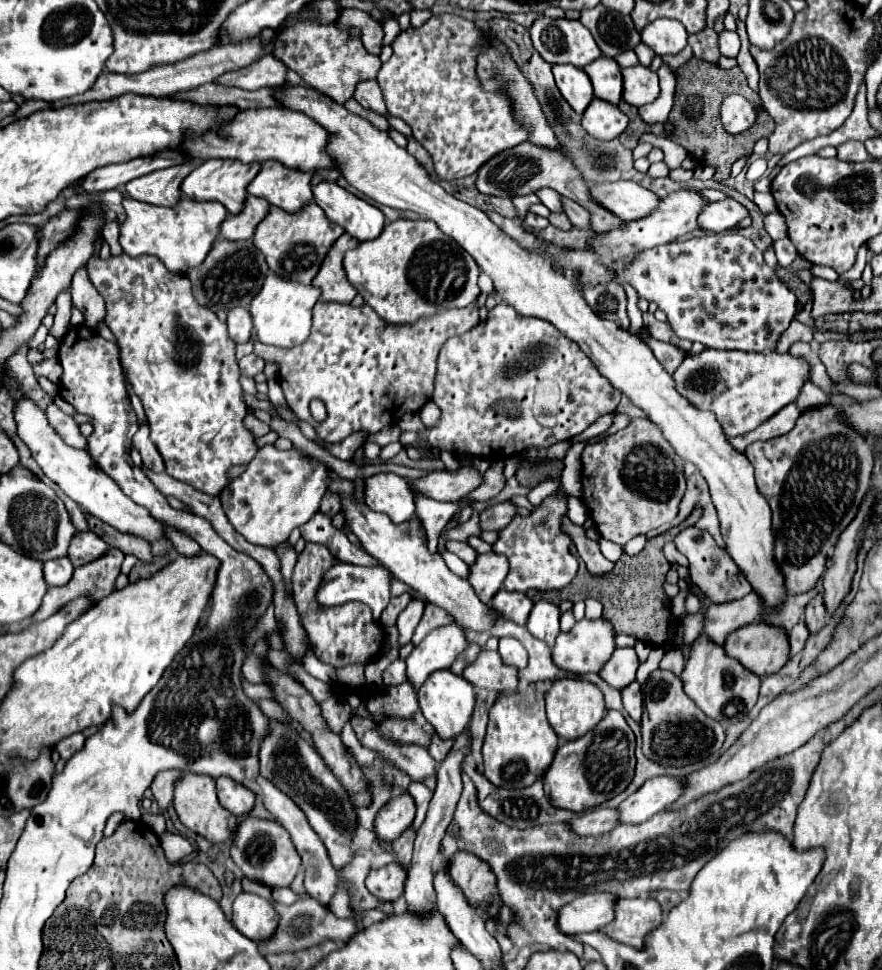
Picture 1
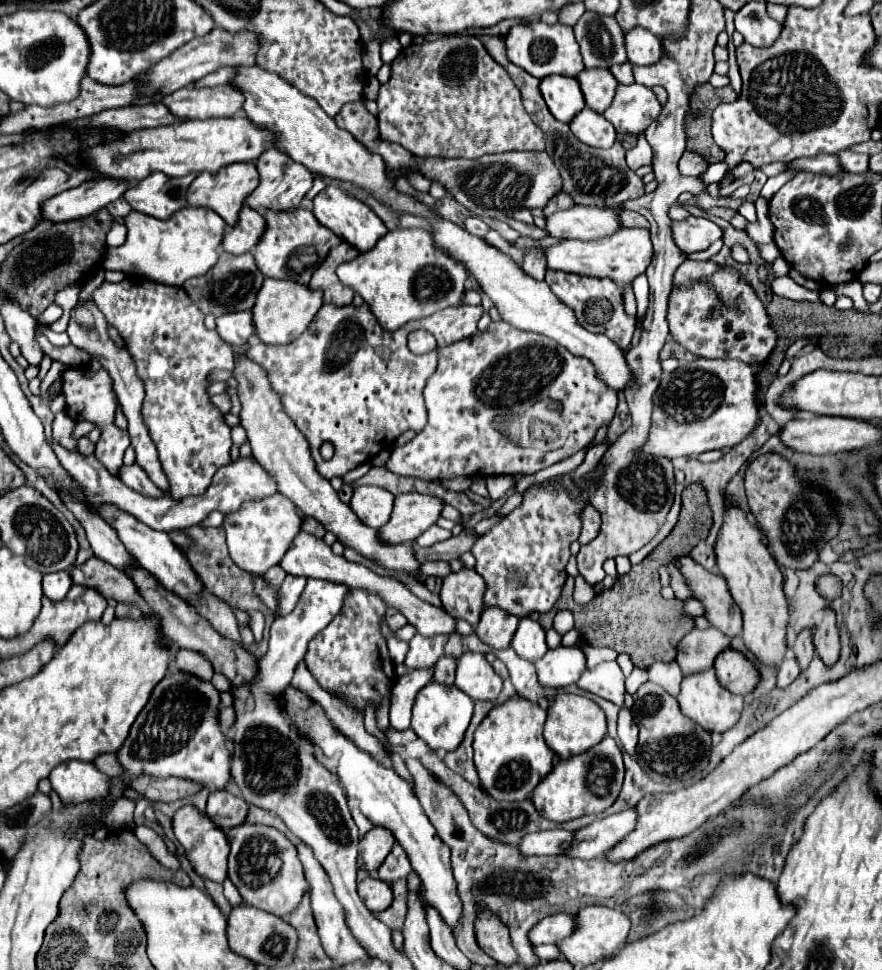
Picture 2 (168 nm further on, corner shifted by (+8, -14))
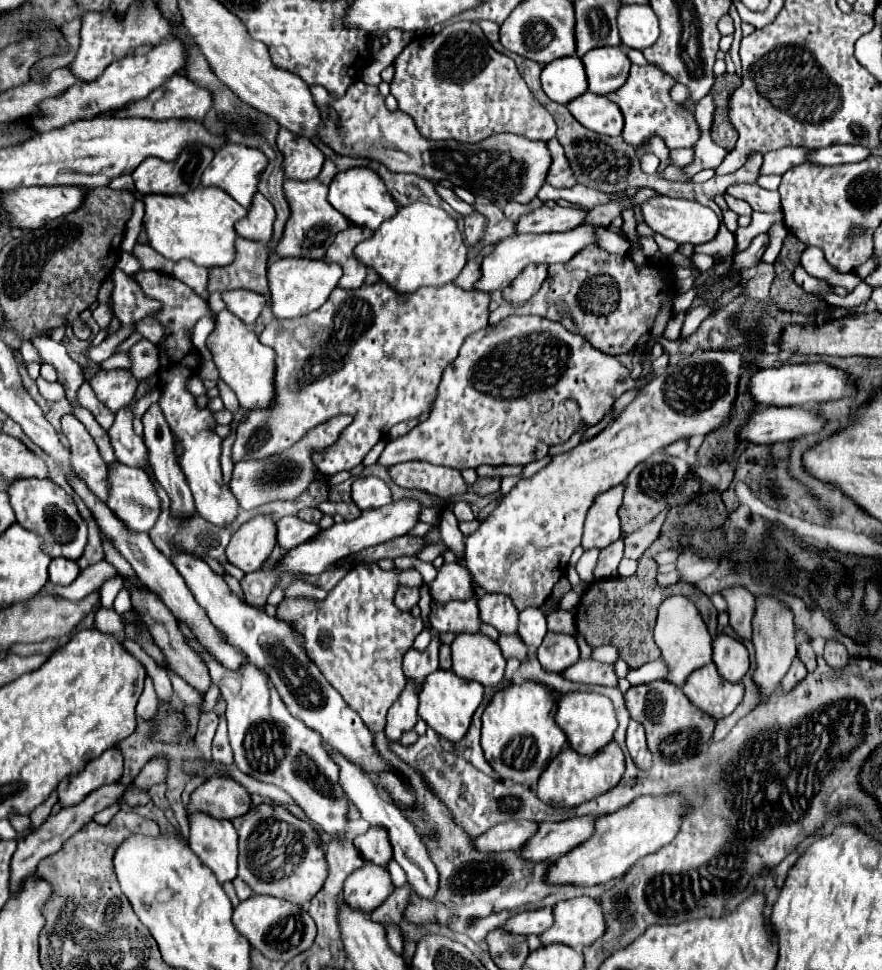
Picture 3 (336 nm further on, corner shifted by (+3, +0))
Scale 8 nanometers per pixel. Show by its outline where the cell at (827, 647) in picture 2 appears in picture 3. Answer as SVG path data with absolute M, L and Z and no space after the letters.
M827 641L825 643L825 661L831 669L845 669L849 665L849 653L839 641Z

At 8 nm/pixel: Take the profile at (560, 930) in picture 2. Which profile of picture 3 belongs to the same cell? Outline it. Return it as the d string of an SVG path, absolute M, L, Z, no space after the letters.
M543 907L543 909L535 909L535 911L517 913L515 917L505 921L503 929L511 935L525 935L527 937L527 935L541 935L551 925L553 925L551 907Z

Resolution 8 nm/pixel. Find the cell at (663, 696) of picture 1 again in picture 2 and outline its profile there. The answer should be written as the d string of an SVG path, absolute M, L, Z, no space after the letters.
M646 681L636 693L634 693L634 705L632 705L634 719L640 727L640 741L636 747L636 757L642 767L642 771L656 783L684 783L696 777L706 769L710 763L712 753L712 739L710 733L692 719L688 719L680 707L676 697L672 697L662 687Z

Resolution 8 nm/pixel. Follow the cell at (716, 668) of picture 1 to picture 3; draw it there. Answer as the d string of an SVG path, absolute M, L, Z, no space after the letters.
M713 663L695 669L685 685L683 693L697 705L701 711L709 713L713 719L723 719L735 711L743 699L743 685L729 683L719 677Z

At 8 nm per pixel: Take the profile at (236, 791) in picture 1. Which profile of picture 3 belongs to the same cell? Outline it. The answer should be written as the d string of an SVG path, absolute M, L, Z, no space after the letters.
M213 777L199 785L189 799L187 815L207 813L217 819L235 819L251 809L251 795L243 785L227 777Z

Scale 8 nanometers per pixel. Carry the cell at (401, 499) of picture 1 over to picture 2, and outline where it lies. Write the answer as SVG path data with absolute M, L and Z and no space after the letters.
M368 485L368 487L356 487L350 507L358 515L358 519L374 529L380 529L390 521L394 495L382 487Z

